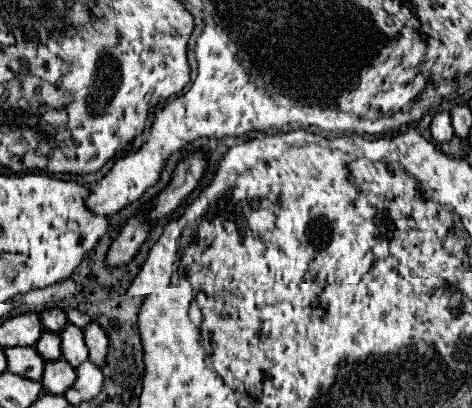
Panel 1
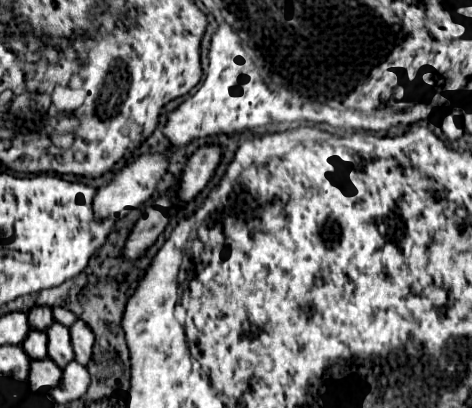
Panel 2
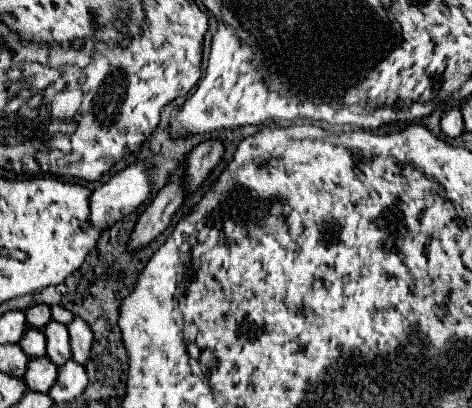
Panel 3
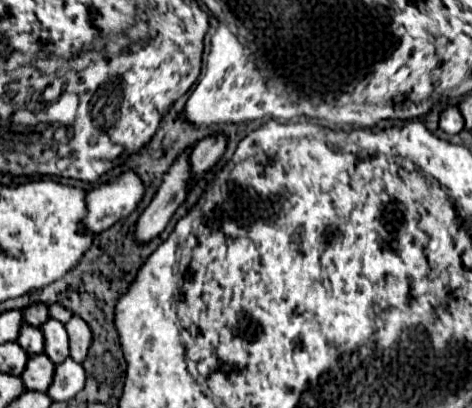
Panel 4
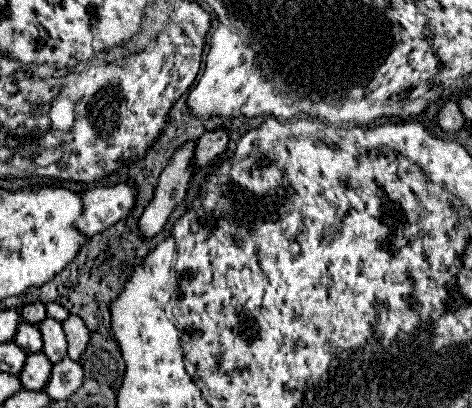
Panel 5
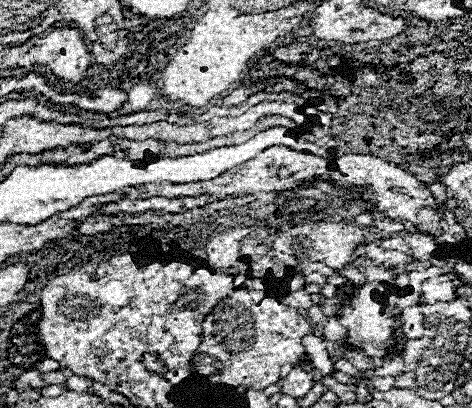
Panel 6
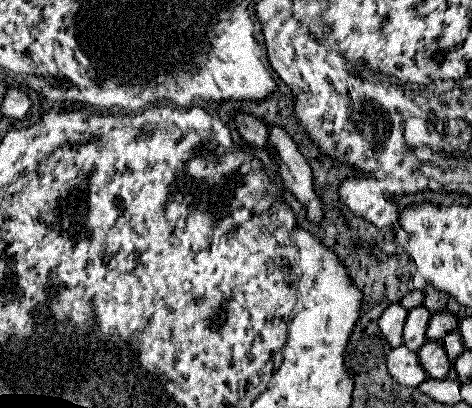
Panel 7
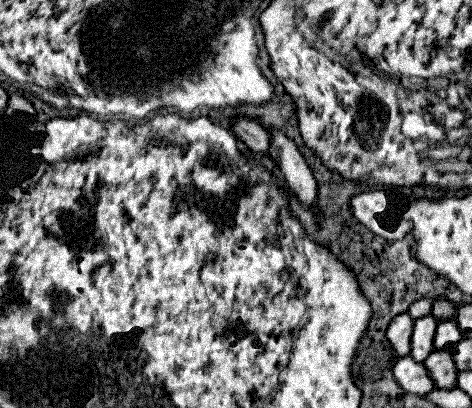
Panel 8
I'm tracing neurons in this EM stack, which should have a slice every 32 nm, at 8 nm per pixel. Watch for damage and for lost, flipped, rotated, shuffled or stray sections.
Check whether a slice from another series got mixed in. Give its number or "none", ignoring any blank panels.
6

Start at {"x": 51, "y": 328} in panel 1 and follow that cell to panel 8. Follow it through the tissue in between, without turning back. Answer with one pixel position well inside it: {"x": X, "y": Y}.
{"x": 441, "y": 310}

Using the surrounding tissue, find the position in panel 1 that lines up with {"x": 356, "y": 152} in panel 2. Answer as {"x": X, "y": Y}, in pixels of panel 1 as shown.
{"x": 344, "y": 152}

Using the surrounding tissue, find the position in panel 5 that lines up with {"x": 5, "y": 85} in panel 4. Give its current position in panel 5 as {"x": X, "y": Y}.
{"x": 5, "y": 85}

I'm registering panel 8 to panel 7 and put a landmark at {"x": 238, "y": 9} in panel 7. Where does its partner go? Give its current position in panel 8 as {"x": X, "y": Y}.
{"x": 243, "y": 20}

